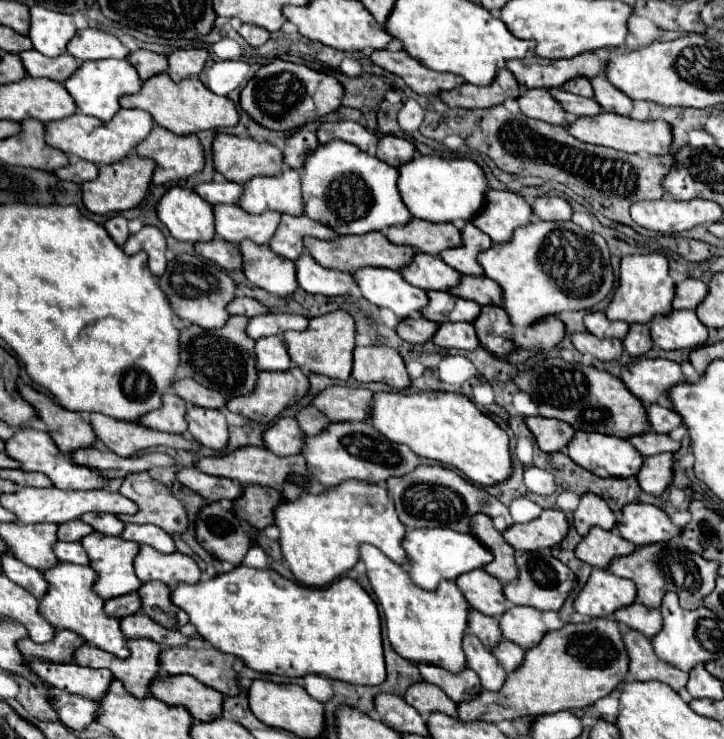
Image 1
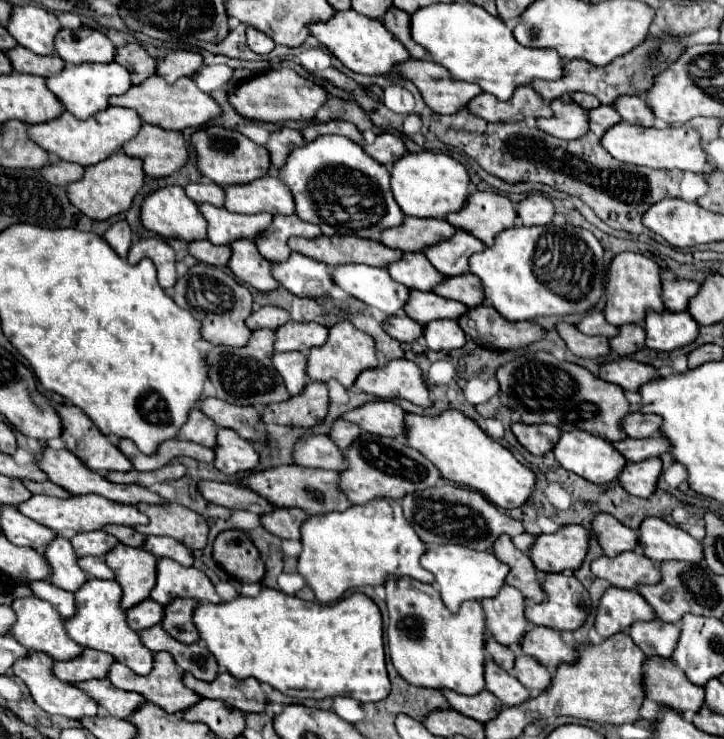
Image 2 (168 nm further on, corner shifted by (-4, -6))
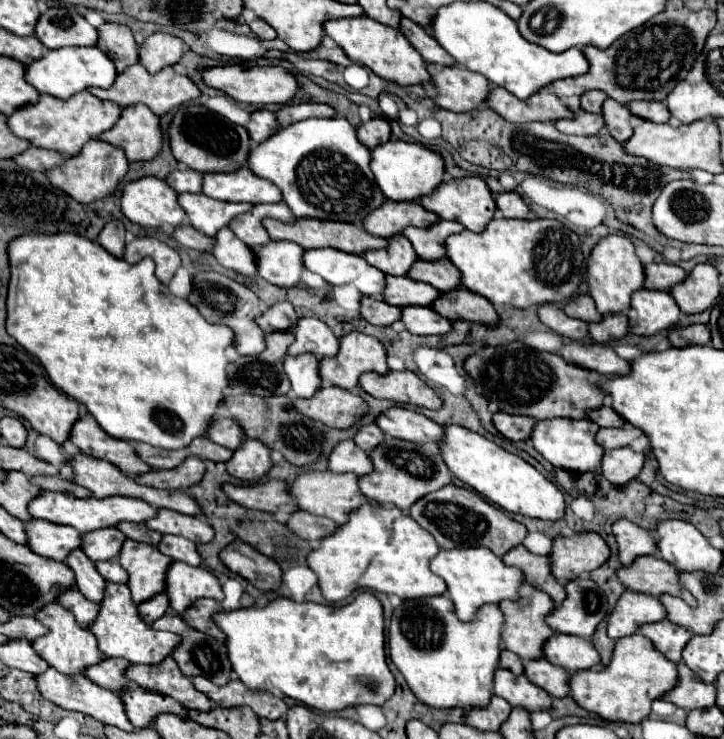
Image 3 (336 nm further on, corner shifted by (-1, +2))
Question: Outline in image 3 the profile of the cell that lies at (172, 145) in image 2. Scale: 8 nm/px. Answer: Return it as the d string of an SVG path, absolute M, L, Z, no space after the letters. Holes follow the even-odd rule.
M144 105L126 107L120 121L104 131L100 139L122 147L128 161L150 161L162 151L160 117Z

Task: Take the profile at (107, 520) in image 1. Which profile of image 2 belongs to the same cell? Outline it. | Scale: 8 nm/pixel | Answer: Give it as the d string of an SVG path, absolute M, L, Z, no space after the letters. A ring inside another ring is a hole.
M111 525L111 527L105 527L103 531L109 535L115 535L123 545L129 545L129 547L141 547L147 539L145 535L137 533L133 527L123 527L123 525Z

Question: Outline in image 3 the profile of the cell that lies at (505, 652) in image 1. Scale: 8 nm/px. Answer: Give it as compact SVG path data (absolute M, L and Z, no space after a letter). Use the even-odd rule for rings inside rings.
M544 657L524 661L524 675L544 691L548 691L554 697L566 697L568 695L568 671L562 667L552 665Z

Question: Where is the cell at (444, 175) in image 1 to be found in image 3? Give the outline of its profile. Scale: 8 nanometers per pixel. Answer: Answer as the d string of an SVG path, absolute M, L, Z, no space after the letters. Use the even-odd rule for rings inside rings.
M388 141L372 149L372 173L376 177L382 193L392 201L420 201L426 195L432 195L442 185L446 167L444 157L420 143L408 141Z

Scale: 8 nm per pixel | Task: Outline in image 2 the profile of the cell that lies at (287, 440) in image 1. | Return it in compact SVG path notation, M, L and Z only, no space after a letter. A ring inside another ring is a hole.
M325 435L305 437L295 445L295 463L301 467L319 467L331 471L343 471L347 467L343 451Z

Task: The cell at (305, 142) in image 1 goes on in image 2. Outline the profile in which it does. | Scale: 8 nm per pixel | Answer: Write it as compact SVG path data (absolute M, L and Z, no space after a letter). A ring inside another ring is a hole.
M279 127L275 131L271 131L269 141L267 141L267 151L271 157L271 163L275 167L283 167L283 161L287 159L289 151L293 151L295 147L301 147L305 141L301 139L301 133L289 127Z

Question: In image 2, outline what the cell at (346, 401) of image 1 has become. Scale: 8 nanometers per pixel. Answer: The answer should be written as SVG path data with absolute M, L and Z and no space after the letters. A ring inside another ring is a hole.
M373 401L343 415L345 421L357 423L363 431L383 437L403 435L405 411L393 401Z

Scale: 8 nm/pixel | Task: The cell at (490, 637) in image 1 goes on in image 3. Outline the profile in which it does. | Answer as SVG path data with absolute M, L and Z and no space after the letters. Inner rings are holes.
M508 649L500 651L500 667L512 671L514 675L522 675L522 671L524 671L524 667L522 667L522 659L520 659L518 655L514 655L512 651L508 651Z

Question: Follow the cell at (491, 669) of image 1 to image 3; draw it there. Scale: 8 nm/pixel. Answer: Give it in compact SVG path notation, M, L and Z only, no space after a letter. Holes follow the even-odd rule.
M502 667L496 669L494 695L506 699L512 707L524 707L528 711L548 709L552 705L550 695L544 689L530 683L524 675L512 675Z

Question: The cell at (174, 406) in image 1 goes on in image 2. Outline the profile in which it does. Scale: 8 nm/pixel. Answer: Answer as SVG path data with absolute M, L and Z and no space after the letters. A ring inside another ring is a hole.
M195 409L195 411L191 411L187 423L183 425L181 439L195 441L205 447L215 447L217 445L217 429L219 427L213 419L209 419L201 409Z

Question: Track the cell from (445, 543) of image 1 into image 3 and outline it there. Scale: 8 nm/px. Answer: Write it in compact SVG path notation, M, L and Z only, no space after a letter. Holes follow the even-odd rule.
M468 547L452 551L440 549L438 555L430 561L430 569L446 581L448 595L454 601L454 611L462 621L470 621L476 609L484 603L500 603L504 599L516 599L518 585L522 583L522 571L518 567L504 565L504 561L486 547Z

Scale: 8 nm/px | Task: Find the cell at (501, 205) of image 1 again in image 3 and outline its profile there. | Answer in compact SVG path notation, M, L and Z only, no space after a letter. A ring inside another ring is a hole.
M464 177L464 179L446 181L434 195L422 197L420 205L440 215L440 219L452 219L462 223L472 233L482 233L484 227L494 219L494 211L496 211L496 199L492 191L488 189L486 181L480 177Z

